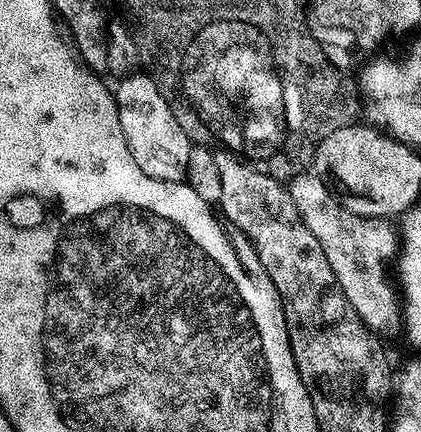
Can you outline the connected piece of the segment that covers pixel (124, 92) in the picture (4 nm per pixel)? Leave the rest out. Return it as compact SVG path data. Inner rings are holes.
M128 74L118 84L119 89L116 87L113 95L121 130L125 134L129 154L133 154L133 162L137 162L137 166L141 166L149 178L165 182L186 181L193 141L187 137L185 130L181 130L181 122L177 122L161 90L157 90L151 77L146 74Z

